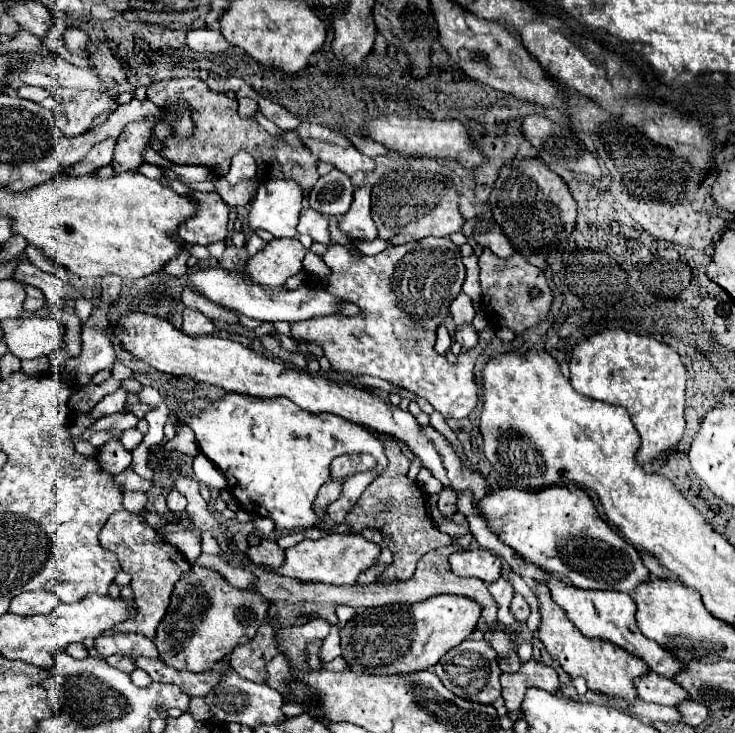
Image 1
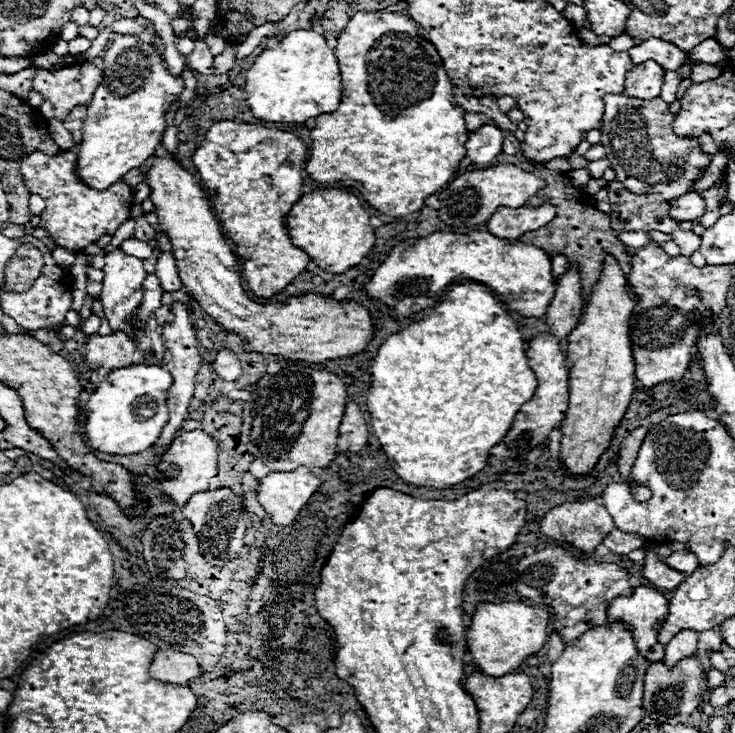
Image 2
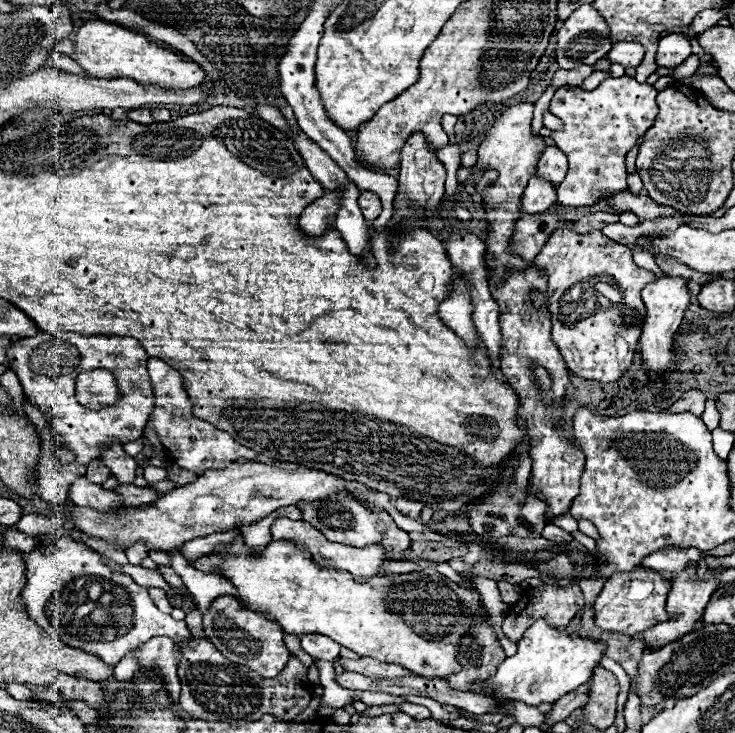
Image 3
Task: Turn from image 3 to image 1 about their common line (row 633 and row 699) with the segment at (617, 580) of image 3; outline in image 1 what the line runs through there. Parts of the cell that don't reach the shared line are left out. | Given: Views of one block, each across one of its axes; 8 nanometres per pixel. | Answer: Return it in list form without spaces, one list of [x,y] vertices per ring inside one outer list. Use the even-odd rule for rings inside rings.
[[[544,584],[536,586],[536,598],[540,602],[540,614],[542,614],[542,626],[538,630],[538,638],[542,640],[546,650],[552,654],[552,658],[558,658],[564,672],[568,672],[572,678],[582,676],[588,682],[588,690],[592,692],[598,692],[610,698],[620,698],[628,704],[634,704],[636,700],[640,700],[640,696],[636,694],[636,688],[632,686],[632,678],[640,678],[640,674],[648,672],[648,664],[642,658],[636,658],[614,644],[586,638],[568,620],[566,612],[552,600],[550,590]]]

